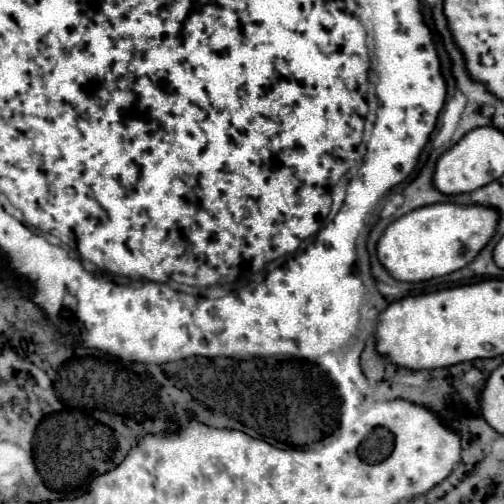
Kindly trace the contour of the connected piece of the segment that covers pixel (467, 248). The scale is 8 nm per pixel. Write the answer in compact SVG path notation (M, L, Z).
M432 204L416 208L394 220L378 240L376 254L388 274L402 282L424 282L446 276L470 264L490 242L496 230L498 214L488 206Z

